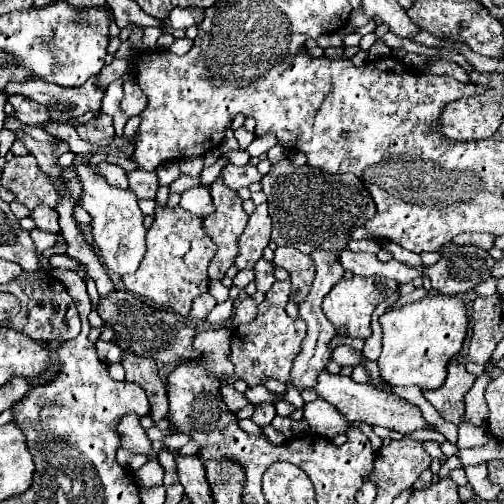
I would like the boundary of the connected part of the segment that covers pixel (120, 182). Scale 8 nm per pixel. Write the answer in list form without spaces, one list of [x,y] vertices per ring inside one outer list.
[[[100,162],[96,172],[106,178],[108,184],[116,184],[120,188],[128,188],[128,178],[126,178],[126,172],[124,168],[120,168],[118,164],[112,164],[112,162]]]

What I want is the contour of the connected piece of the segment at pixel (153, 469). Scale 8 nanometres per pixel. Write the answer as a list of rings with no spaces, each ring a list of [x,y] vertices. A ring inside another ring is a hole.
[[[158,460],[146,462],[138,472],[136,472],[136,484],[142,490],[150,490],[154,486],[162,486],[162,478],[164,478],[164,468],[158,464]]]

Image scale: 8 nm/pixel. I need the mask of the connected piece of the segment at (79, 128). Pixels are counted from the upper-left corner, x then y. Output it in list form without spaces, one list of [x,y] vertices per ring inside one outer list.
[[[102,110],[96,112],[96,116],[92,120],[84,122],[84,124],[74,124],[74,128],[82,140],[96,144],[96,146],[108,146],[110,140],[114,138],[112,118],[108,114],[104,114]]]

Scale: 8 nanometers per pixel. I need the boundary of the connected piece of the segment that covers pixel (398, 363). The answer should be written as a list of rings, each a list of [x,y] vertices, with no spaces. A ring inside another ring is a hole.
[[[430,296],[400,310],[380,316],[384,332],[382,354],[378,358],[380,376],[392,386],[418,386],[422,390],[436,390],[446,380],[448,360],[462,348],[466,336],[466,306],[460,298]]]

